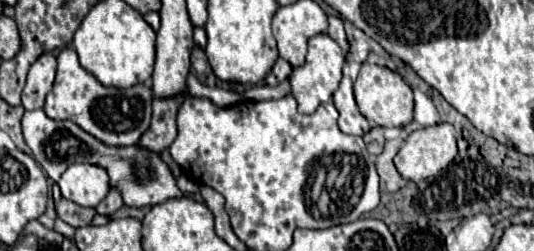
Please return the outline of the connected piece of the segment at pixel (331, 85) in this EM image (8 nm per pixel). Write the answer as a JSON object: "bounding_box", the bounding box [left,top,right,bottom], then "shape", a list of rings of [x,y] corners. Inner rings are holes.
{"bounding_box":[290,33,344,115],"shape":[[[320,33],[308,41],[308,53],[306,53],[304,67],[296,67],[290,75],[292,95],[298,101],[300,113],[312,115],[318,109],[318,105],[332,101],[332,95],[338,89],[338,83],[342,79],[342,65],[344,65],[344,51],[330,35]]]}

